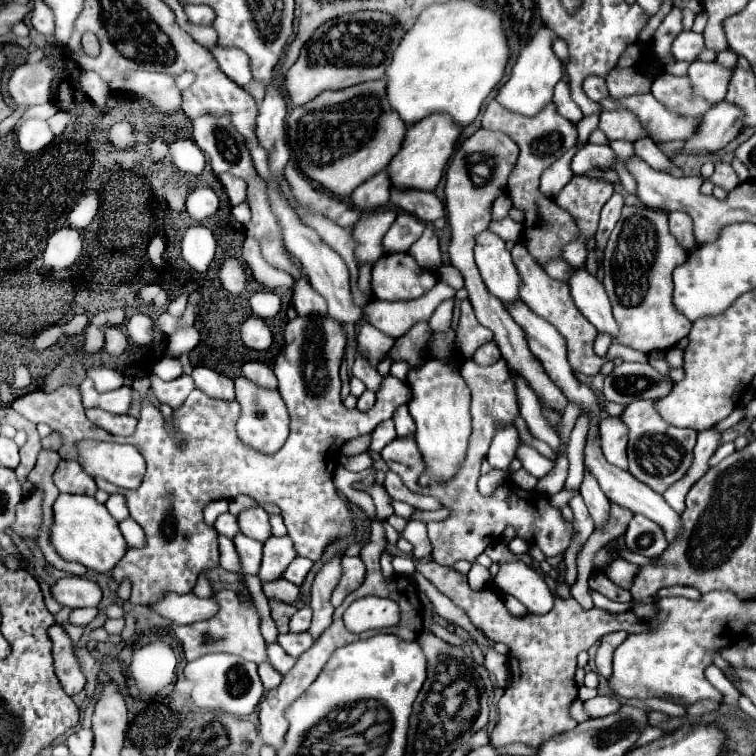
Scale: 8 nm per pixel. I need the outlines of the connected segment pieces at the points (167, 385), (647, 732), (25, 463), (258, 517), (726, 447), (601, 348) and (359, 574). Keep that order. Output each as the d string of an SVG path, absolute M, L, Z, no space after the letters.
M156 375L152 377L152 391L160 403L168 403L172 409L182 405L188 393L194 389L194 379L190 375L182 375L174 381L162 381Z
M646 727L644 731L642 731L642 737L638 739L638 743L636 743L636 747L640 747L640 745L646 745L646 743L650 743L650 741L656 741L656 739L660 739L664 733L662 733L662 729L658 729L658 727Z
M20 419L20 421L16 421L16 427L24 429L28 433L28 441L20 449L20 465L16 467L16 475L22 481L22 489L28 493L32 489L32 485L28 481L28 473L34 469L36 457L38 457L38 453L40 453L42 447L40 447L40 437L38 437L38 431L36 431L34 423L30 423L26 419Z
M262 507L248 509L246 513L240 513L238 523L240 523L240 529L244 535L248 535L260 543L264 543L272 535L270 515Z
M722 443L713 456L709 460L709 467L714 466L714 464L718 465L724 457L728 457L728 455L732 455L736 451L736 447L734 447L734 443Z
M598 333L595 341L594 341L594 352L598 356L604 356L610 345L612 343L612 338L607 333Z
M344 555L342 557L342 577L340 577L340 581L334 587L334 593L330 597L332 607L338 607L348 593L352 593L354 589L360 587L362 581L364 581L364 563L362 563L362 559Z

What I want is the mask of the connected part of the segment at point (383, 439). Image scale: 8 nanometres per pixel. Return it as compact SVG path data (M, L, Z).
M384 421L382 425L378 425L374 431L372 431L372 445L370 449L372 451L382 451L390 441L396 439L396 429L394 429L394 423L392 421Z

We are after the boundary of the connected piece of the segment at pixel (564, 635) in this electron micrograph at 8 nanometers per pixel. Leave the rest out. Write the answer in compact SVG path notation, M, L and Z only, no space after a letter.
M416 563L416 569L438 587L440 593L450 597L458 607L466 611L476 629L480 629L488 639L506 643L510 647L510 673L512 685L504 691L504 697L498 703L500 721L490 733L490 743L494 747L504 747L510 743L526 743L540 747L542 741L552 739L558 733L574 729L578 723L572 721L568 709L578 697L578 685L574 681L576 673L576 655L587 651L602 638L602 635L614 631L638 633L650 629L644 621L634 617L634 613L608 613L604 609L584 611L576 599L554 597L554 609L546 615L526 613L524 617L512 617L504 607L500 595L492 589L472 591L468 587L466 575L460 575L438 563Z

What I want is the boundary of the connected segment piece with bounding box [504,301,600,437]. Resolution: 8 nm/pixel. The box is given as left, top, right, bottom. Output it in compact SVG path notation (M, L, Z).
M522 301L504 303L504 307L506 307L508 313L512 315L512 319L522 327L530 351L534 353L536 359L542 361L542 367L546 369L548 377L562 389L562 393L568 397L568 401L574 401L576 405L582 407L582 413L590 419L590 437L592 437L594 431L596 431L596 425L598 425L598 421L600 421L600 415L598 415L598 413L600 413L600 405L598 405L598 399L596 399L594 391L592 391L590 387L582 385L582 383L574 377L574 373L572 373L572 369L570 369L570 363L568 363L568 359L566 359L566 341L564 341L564 337L562 337L548 321L542 321L542 317L538 317L536 313L532 313Z

